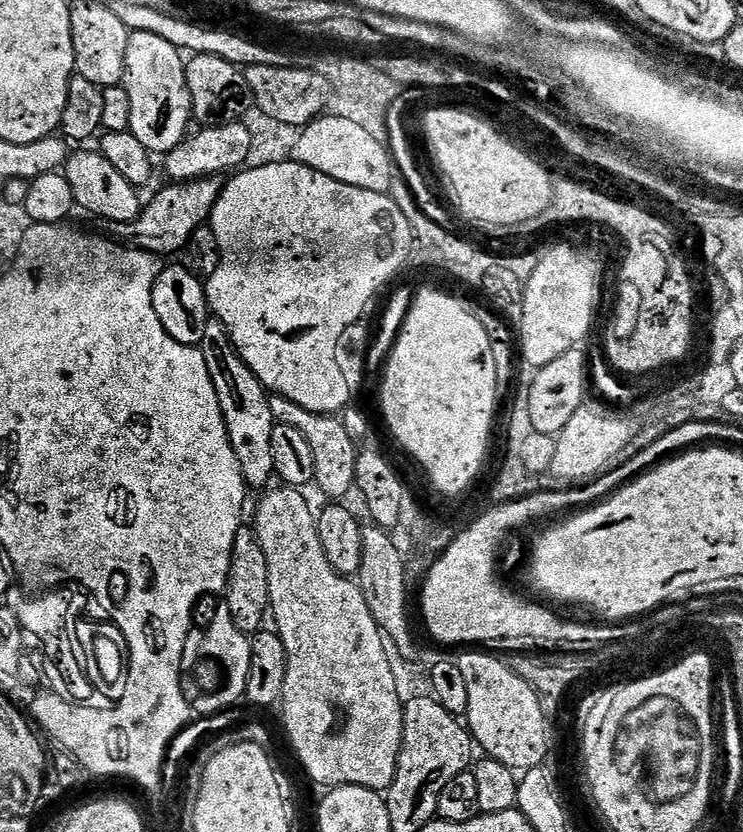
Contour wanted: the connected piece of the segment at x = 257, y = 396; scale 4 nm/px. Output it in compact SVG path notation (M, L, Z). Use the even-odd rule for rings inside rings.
M209 335L206 340L208 369L212 375L214 390L218 394L220 415L228 428L232 449L236 451L237 456L247 458L252 452L252 444L257 444L262 450L269 447L274 427L272 400L259 378L244 365L244 359L232 347L227 335L219 335Z

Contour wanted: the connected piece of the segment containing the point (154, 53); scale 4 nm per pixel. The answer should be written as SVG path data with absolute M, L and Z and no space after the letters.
M145 32L129 35L122 87L130 98L130 130L150 154L167 154L179 148L189 135L188 127L194 124L185 67L186 60L180 49L170 46L166 38Z

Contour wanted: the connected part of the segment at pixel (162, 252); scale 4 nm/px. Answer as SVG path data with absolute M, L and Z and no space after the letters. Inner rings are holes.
M203 178L169 183L169 188L162 189L149 204L147 201L146 207L135 220L119 225L119 239L131 247L153 252L161 258L172 256L175 252L183 253L194 232L209 223L218 192L211 182L211 179Z

